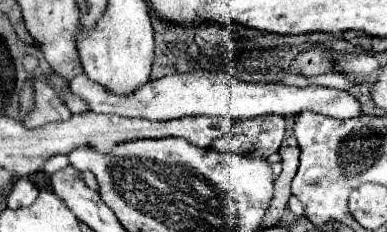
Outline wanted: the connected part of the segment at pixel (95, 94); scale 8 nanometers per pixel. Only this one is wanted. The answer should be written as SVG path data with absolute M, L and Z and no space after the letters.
M185 72L169 74L159 80L151 80L145 88L139 88L133 96L109 96L105 88L89 82L85 74L71 80L71 92L87 100L93 112L119 114L119 116L139 116L147 120L173 120L183 116L229 116L237 120L279 114L279 116L297 116L305 110L333 116L333 118L353 118L361 114L361 104L347 94L345 90L333 90L323 86L283 86L283 84L251 84L243 82L227 72Z

